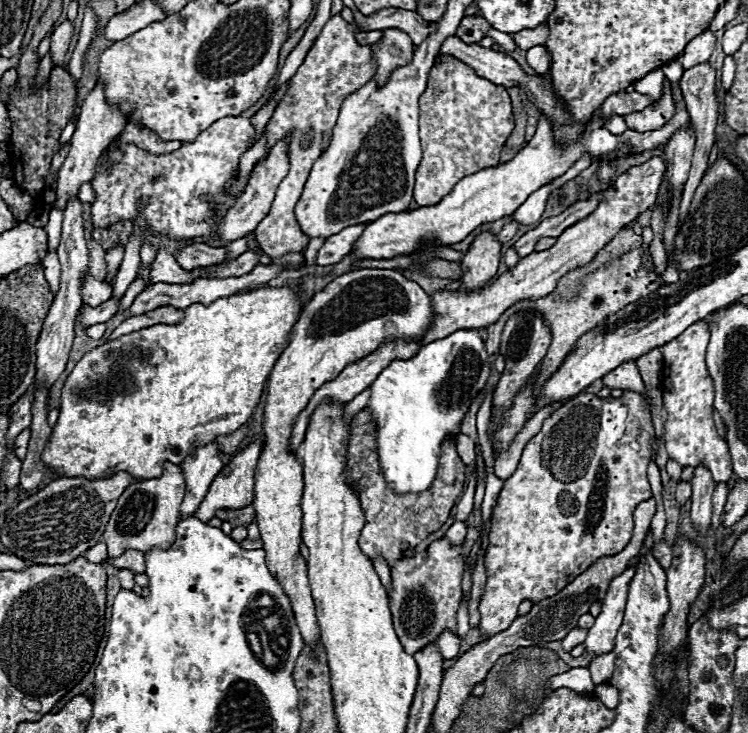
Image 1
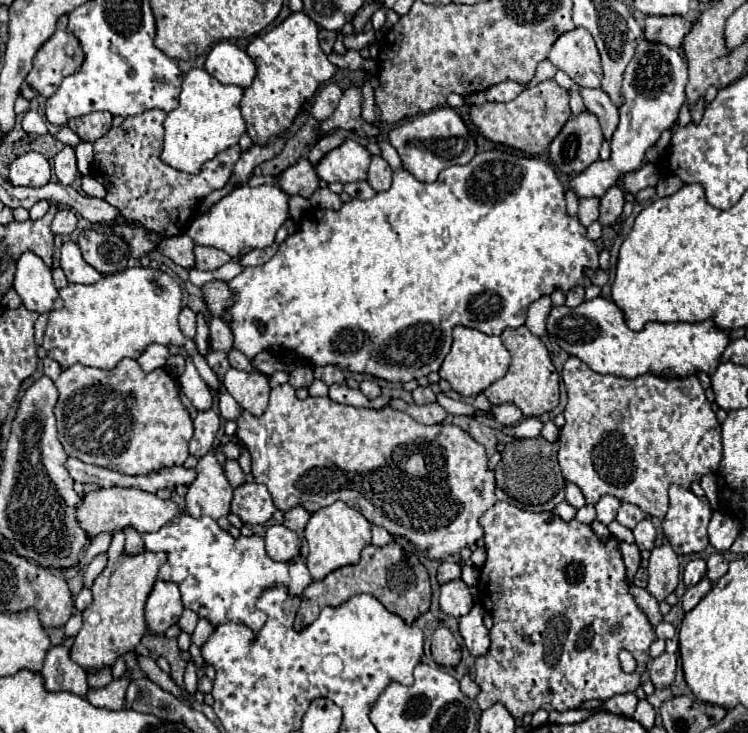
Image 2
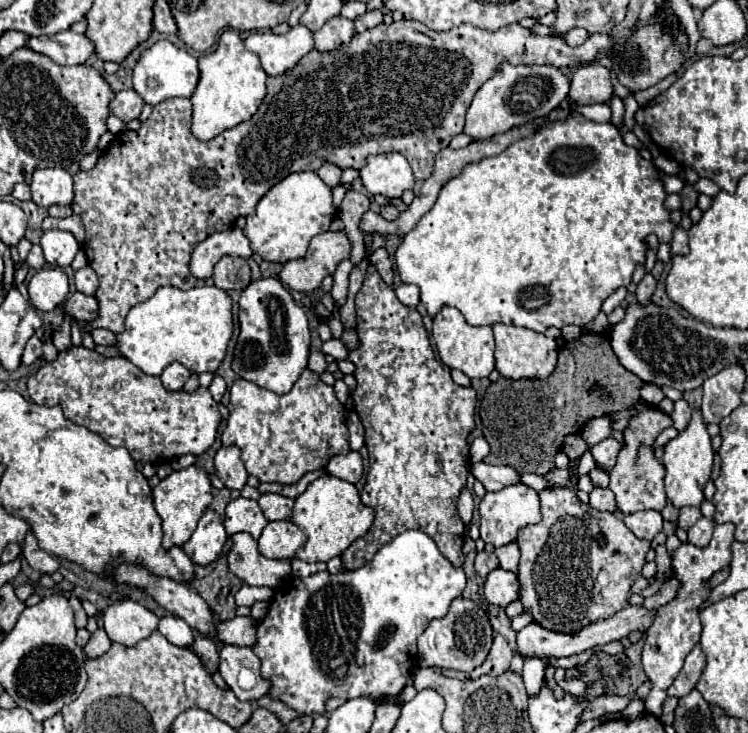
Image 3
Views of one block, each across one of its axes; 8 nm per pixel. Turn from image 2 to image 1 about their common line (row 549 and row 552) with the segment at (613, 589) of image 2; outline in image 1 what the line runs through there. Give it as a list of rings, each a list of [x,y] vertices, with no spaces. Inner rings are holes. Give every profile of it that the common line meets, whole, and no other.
[[[624,390],[620,398],[606,400],[596,394],[582,392],[562,404],[552,418],[544,422],[542,430],[524,446],[514,474],[504,480],[504,488],[494,510],[488,550],[484,554],[486,586],[478,606],[480,632],[490,638],[506,630],[518,616],[520,602],[532,600],[536,604],[550,598],[588,570],[598,558],[614,556],[624,550],[634,530],[634,508],[642,500],[652,498],[646,468],[652,460],[654,438],[650,406],[642,394],[632,390]]]

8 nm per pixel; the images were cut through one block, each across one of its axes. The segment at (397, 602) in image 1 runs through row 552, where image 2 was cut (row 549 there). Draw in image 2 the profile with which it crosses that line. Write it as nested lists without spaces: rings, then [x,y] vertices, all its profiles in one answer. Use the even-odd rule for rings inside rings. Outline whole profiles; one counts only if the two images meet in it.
[[[282,384],[272,388],[270,392],[270,406],[268,410],[258,418],[252,416],[250,412],[242,412],[238,422],[238,432],[236,438],[242,440],[242,444],[250,450],[252,454],[252,474],[256,478],[256,482],[266,484],[268,492],[272,494],[274,506],[282,512],[296,508],[296,506],[304,506],[308,512],[316,512],[318,508],[330,506],[336,500],[346,502],[348,506],[356,508],[370,524],[386,528],[390,532],[390,536],[404,536],[406,540],[410,540],[418,550],[424,550],[426,558],[430,560],[446,560],[452,554],[458,554],[462,548],[476,544],[476,540],[482,538],[482,526],[478,524],[478,518],[496,504],[496,494],[494,494],[494,472],[488,468],[488,454],[486,448],[476,442],[468,432],[464,432],[462,428],[458,428],[456,424],[434,424],[434,426],[424,426],[420,422],[416,422],[414,418],[410,418],[404,412],[398,410],[368,410],[368,408],[354,408],[354,406],[344,406],[338,402],[332,402],[330,398],[312,398],[308,396],[306,400],[298,400],[296,392],[290,384]]]

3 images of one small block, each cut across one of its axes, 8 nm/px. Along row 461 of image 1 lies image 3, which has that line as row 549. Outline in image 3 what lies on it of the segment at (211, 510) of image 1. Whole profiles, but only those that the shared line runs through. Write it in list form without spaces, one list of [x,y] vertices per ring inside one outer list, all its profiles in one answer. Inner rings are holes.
[[[244,532],[232,536],[234,546],[228,552],[230,570],[248,586],[280,586],[292,572],[292,560],[274,560],[258,552],[258,542]]]

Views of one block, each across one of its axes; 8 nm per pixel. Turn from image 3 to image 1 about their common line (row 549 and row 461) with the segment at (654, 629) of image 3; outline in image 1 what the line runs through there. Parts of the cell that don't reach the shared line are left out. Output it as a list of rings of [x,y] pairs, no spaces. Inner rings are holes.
[[[696,322],[690,326],[690,336],[678,336],[674,342],[662,346],[664,370],[662,370],[662,396],[668,420],[664,424],[664,440],[670,458],[682,466],[704,464],[710,468],[716,482],[730,482],[732,462],[728,454],[728,444],[718,436],[712,422],[712,402],[714,402],[714,382],[706,370],[706,346],[708,346],[708,324]]]

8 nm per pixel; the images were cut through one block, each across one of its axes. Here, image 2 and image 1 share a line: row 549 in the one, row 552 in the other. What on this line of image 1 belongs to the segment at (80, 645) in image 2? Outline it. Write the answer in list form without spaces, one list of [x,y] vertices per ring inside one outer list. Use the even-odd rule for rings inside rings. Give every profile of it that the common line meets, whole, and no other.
[[[164,464],[164,474],[160,478],[132,482],[124,494],[118,498],[110,522],[104,530],[104,540],[108,544],[108,556],[118,558],[126,550],[148,552],[150,548],[168,548],[174,542],[174,532],[180,522],[180,504],[184,498],[186,482],[180,464]]]

